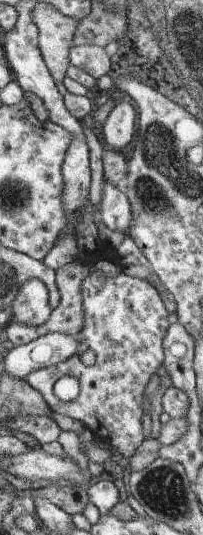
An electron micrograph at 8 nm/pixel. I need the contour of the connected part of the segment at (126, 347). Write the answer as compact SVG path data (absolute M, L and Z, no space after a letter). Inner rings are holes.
M95 265L90 270L81 285L84 326L77 338L78 352L59 364L37 368L25 381L42 394L51 411L78 420L92 437L115 448L118 464L122 464L132 459L136 448L145 440L142 400L148 382L163 365L163 342L171 325L163 300L148 281L126 275L123 271L108 278L96 272ZM89 348L96 352L96 362L84 366L80 355ZM62 376L72 376L80 382L80 394L76 400L62 402L54 396L52 386Z

